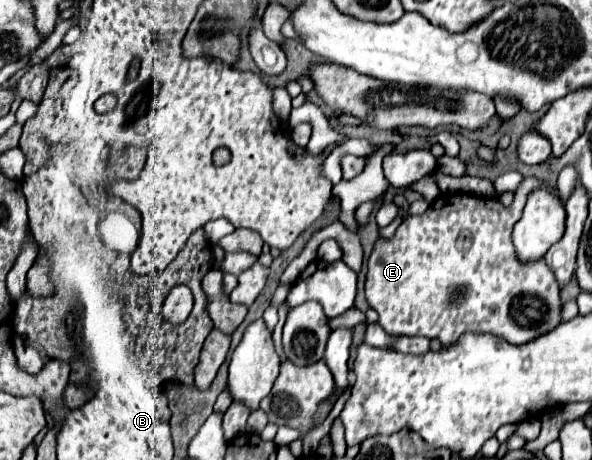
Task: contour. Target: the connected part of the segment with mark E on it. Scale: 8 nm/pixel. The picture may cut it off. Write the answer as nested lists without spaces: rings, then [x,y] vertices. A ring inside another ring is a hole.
[[[526,178],[520,188],[516,190],[516,198],[512,202],[512,206],[504,208],[502,204],[496,204],[494,206],[488,202],[488,198],[482,198],[482,196],[472,196],[472,194],[442,194],[440,198],[436,198],[430,208],[420,214],[420,216],[406,216],[402,220],[402,224],[398,226],[398,230],[394,232],[392,238],[378,238],[374,242],[374,248],[372,248],[372,254],[368,258],[368,274],[366,274],[366,300],[368,304],[378,312],[378,322],[380,326],[388,332],[388,334],[406,334],[406,336],[426,336],[426,338],[440,338],[442,344],[452,344],[456,342],[462,334],[466,332],[486,332],[486,334],[496,334],[504,340],[508,340],[510,344],[524,344],[524,342],[530,342],[532,338],[540,336],[540,334],[546,334],[550,332],[552,328],[556,328],[560,324],[560,290],[558,290],[558,282],[552,274],[552,270],[548,268],[544,258],[536,261],[529,262],[527,264],[520,264],[516,254],[514,254],[514,246],[512,246],[512,226],[520,220],[520,214],[522,214],[522,208],[526,204],[526,198],[532,190],[536,188],[548,188],[548,190],[554,190],[554,186],[550,186],[548,182],[540,180],[540,178]]]

